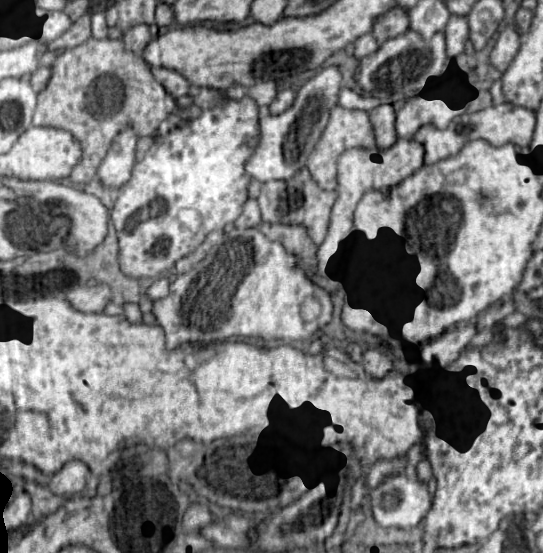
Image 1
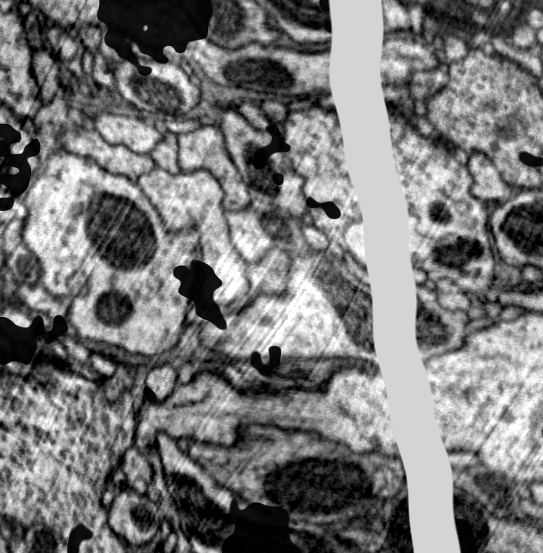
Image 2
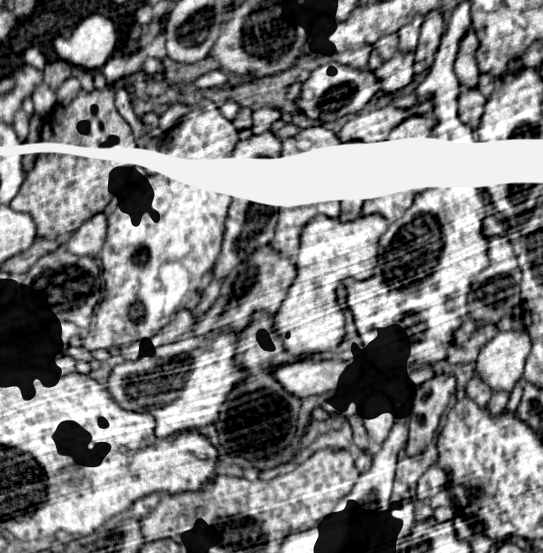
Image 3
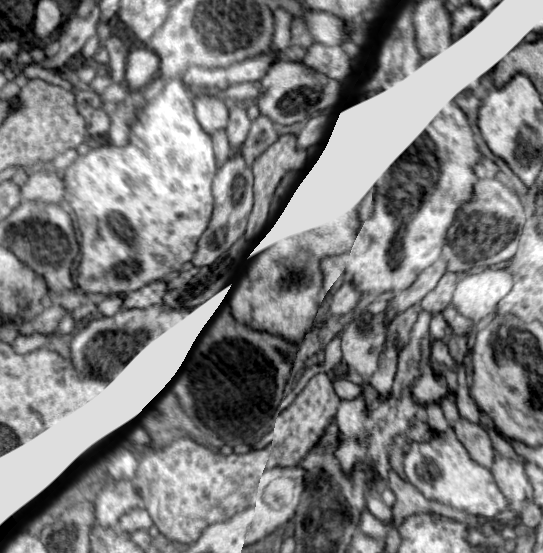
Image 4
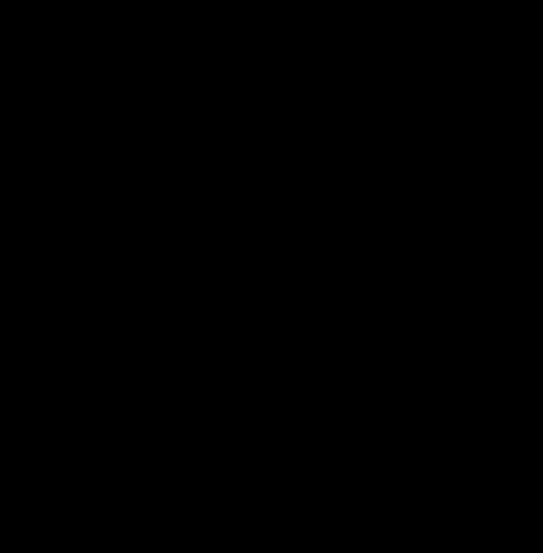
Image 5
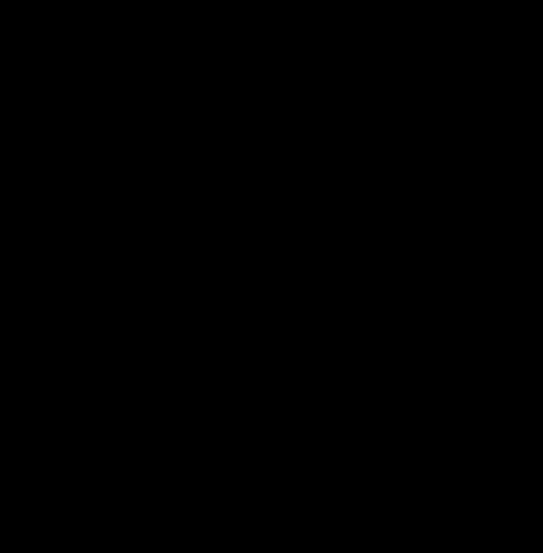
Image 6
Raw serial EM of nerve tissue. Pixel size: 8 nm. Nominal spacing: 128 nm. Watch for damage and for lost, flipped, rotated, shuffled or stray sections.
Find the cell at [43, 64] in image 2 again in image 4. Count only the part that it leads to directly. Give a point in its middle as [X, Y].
[432, 22]

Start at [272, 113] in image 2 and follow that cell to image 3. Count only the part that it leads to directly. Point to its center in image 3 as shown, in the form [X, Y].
[243, 119]

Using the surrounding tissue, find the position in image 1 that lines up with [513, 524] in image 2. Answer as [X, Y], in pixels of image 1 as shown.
[89, 518]

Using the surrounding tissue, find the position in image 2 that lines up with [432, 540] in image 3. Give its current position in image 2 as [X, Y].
[121, 509]

